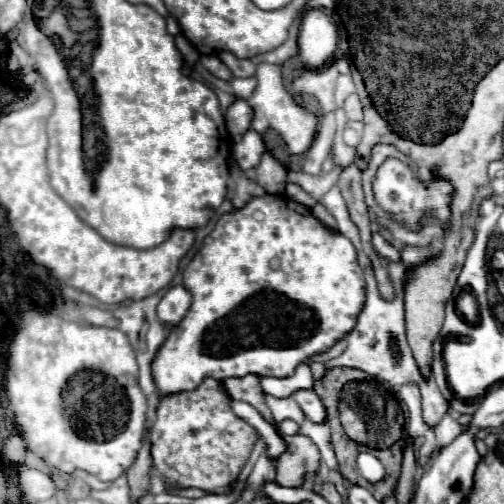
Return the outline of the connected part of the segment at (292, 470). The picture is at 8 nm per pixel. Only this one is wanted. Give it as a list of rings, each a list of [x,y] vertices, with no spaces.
[[[284,435],[286,451],[276,459],[276,483],[282,487],[302,487],[320,463],[318,447],[304,435]]]

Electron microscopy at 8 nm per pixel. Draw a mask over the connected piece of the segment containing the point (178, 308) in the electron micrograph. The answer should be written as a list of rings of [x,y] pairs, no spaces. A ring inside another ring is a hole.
[[[178,285],[172,287],[162,297],[158,305],[158,319],[166,325],[178,325],[178,321],[182,321],[188,309],[190,309],[190,293],[182,285]]]

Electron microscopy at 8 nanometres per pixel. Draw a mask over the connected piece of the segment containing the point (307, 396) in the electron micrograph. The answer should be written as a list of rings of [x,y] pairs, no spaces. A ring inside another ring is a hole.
[[[314,389],[294,393],[294,401],[300,405],[306,419],[310,419],[312,423],[324,423],[326,411],[324,411],[324,405],[322,405],[320,397],[314,393]]]

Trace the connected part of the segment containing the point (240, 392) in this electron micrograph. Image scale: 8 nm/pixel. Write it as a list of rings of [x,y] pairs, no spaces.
[[[246,375],[246,377],[232,377],[224,381],[224,387],[232,399],[240,399],[250,403],[254,409],[260,411],[260,415],[274,427],[274,419],[270,409],[266,407],[264,401],[264,391],[260,387],[260,379],[256,375]]]

